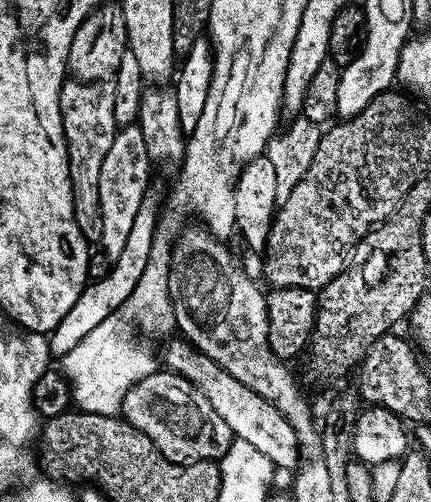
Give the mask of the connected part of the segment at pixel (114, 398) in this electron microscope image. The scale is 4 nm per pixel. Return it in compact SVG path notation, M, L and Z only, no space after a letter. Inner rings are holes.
M167 218L160 219L155 229L155 241L149 250L145 274L141 274L137 286L133 286L133 294L129 294L125 303L109 318L105 318L105 322L101 322L101 326L97 326L97 330L93 330L89 338L77 342L77 346L73 346L69 354L62 356L61 371L71 383L71 398L78 411L106 416L120 415L128 390L157 371L156 353L154 356L145 345L138 344L129 330L137 327L151 336L168 335L167 337L176 331L176 314L169 294L174 236L172 222Z

